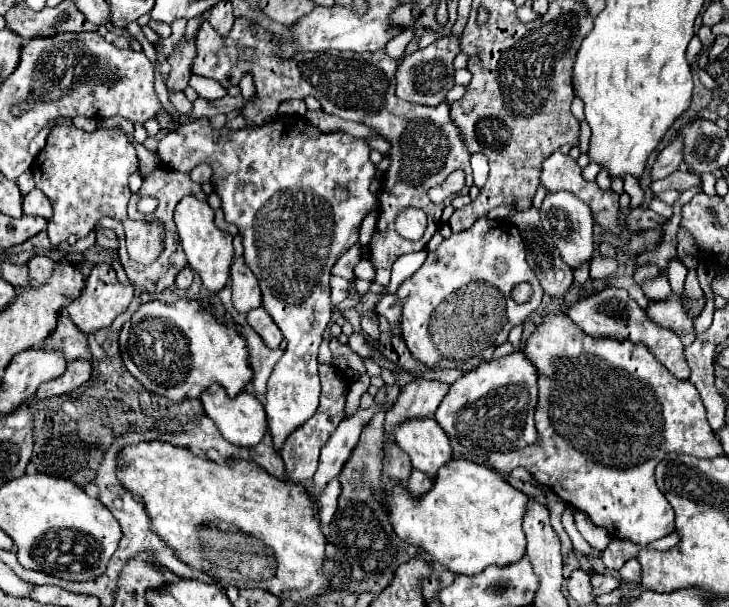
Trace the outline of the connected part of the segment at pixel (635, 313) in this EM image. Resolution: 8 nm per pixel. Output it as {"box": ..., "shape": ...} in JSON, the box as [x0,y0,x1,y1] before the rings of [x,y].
{"box":[566,287,690,381],"shape":[[[606,287],[594,295],[588,295],[584,299],[578,299],[574,303],[568,305],[566,315],[572,317],[572,321],[590,337],[610,337],[610,339],[628,339],[628,341],[644,341],[648,345],[648,349],[654,353],[654,357],[668,367],[668,371],[680,379],[686,381],[690,377],[690,367],[684,359],[684,345],[680,343],[680,339],[676,337],[676,333],[672,333],[670,329],[664,329],[662,325],[656,325],[644,309],[638,307],[638,303],[634,299],[630,299],[626,289],[616,289],[616,287]]]}

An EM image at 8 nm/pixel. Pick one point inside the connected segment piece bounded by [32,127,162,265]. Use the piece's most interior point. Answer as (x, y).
(85, 175)

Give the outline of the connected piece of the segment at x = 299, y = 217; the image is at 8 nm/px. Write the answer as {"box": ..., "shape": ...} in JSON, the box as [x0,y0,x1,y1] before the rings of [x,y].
{"box":[156,119,376,449],"shape":[[[198,119],[168,131],[158,141],[156,155],[162,163],[170,163],[176,171],[184,173],[190,173],[190,169],[200,163],[208,163],[214,169],[212,185],[222,199],[224,217],[226,221],[236,223],[238,231],[244,235],[244,259],[260,283],[262,307],[270,313],[288,341],[284,355],[270,375],[266,403],[274,447],[280,449],[286,437],[298,425],[308,421],[318,407],[320,379],[316,357],[322,333],[332,317],[330,269],[338,257],[358,241],[360,223],[376,205],[376,197],[368,189],[376,173],[374,163],[370,161],[370,147],[364,139],[346,133],[322,133],[304,119],[278,119],[264,127],[244,127],[238,131],[226,127],[214,131],[208,119]]]}

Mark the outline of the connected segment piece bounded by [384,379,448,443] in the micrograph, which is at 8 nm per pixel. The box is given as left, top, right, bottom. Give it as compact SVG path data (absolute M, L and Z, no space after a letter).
M416 379L410 385L406 385L398 401L392 405L392 409L386 413L386 419L384 419L384 431L386 431L388 443L394 443L396 425L408 419L432 417L446 393L448 393L448 383Z

